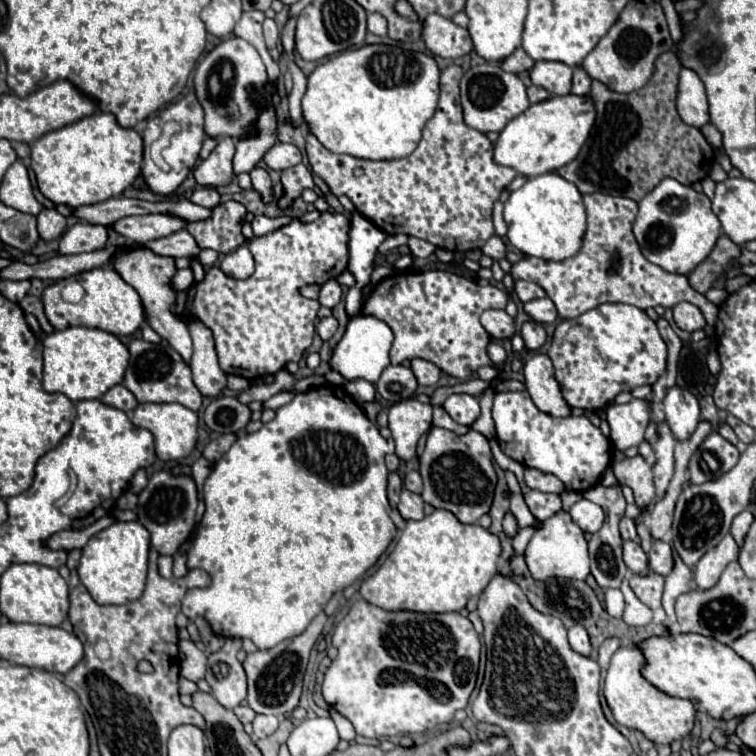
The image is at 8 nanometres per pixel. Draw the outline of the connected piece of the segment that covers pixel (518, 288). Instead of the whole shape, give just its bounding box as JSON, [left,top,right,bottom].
[515,280,545,304]

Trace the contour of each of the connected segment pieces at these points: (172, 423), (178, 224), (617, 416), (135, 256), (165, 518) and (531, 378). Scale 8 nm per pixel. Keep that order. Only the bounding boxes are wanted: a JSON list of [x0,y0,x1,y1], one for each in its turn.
[[131,404,197,462],[111,214,187,242],[607,398,651,452],[113,250,191,364],[137,470,197,556],[525,354,569,416]]

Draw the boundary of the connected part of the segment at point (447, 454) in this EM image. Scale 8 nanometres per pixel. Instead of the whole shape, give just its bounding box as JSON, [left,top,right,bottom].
[419,428,497,524]

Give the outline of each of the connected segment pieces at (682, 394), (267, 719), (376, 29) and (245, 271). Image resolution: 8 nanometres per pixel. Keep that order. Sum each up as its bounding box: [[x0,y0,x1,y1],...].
[[663,386,699,440],[253,714,279,738],[367,14,387,36],[219,246,253,280]]

